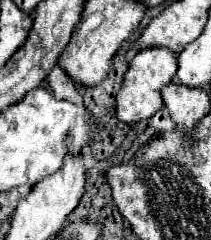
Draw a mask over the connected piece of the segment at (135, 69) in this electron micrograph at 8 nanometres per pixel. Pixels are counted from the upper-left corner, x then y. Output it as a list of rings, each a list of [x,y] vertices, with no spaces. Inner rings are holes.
[[[148,48],[148,50],[138,52],[132,58],[132,62],[128,66],[128,72],[124,76],[122,88],[116,96],[116,118],[118,118],[118,122],[134,126],[134,124],[154,116],[162,108],[160,88],[166,86],[172,80],[172,76],[176,74],[176,68],[178,68],[176,66],[176,56],[170,50]]]

